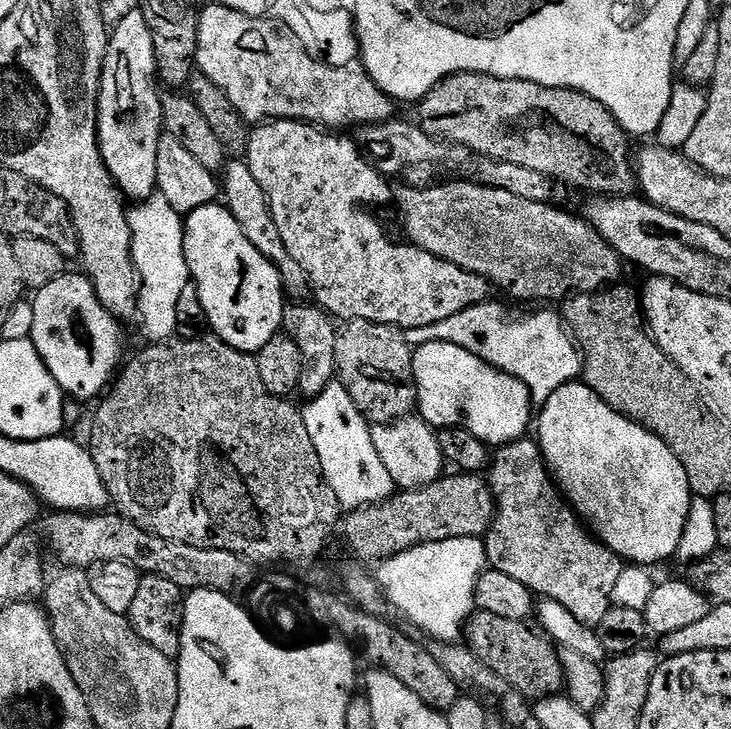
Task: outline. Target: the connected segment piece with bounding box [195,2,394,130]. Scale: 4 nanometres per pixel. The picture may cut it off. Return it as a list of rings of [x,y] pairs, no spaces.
[[[212,2],[205,12],[199,13],[195,67],[199,75],[208,76],[214,86],[224,91],[226,98],[234,102],[240,117],[252,126],[270,120],[304,120],[329,130],[352,130],[365,124],[380,124],[394,116],[392,97],[372,81],[363,63],[349,64],[346,68],[325,64],[304,49],[290,26],[267,16],[247,16],[219,2]]]

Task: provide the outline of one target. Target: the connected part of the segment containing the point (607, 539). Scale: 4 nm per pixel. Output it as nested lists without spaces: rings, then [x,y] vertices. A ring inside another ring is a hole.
[[[573,382],[554,390],[554,394],[550,394],[548,401],[539,409],[538,424],[539,420],[538,443],[544,452],[544,461],[548,464],[561,493],[572,505],[576,515],[591,529],[596,539],[603,542],[611,552],[617,552],[621,560],[631,562],[636,566],[653,566],[652,564],[660,564],[663,560],[673,559],[682,542],[682,530],[686,530],[686,518],[690,514],[690,506],[694,497],[690,482],[686,478],[686,470],[682,466],[682,462],[678,462],[678,458],[670,450],[670,446],[666,446],[666,442],[662,442],[662,438],[658,438],[649,428],[643,428],[640,424],[633,422],[630,417],[618,414],[583,382]]]

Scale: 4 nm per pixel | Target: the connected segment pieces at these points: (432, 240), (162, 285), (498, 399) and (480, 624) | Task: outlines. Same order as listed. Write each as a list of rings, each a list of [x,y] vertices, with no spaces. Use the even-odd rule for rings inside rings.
[[[463,178],[449,180],[452,180],[449,184],[436,184],[433,188],[404,188],[395,193],[394,204],[400,207],[400,220],[408,235],[405,237],[417,248],[462,270],[485,276],[497,289],[505,288],[520,300],[563,301],[575,292],[599,293],[619,281],[616,279],[620,271],[626,268],[625,261],[621,260],[614,246],[579,215],[571,216],[564,212],[568,210],[560,206],[514,198],[514,194],[506,194],[506,190],[469,184]]]
[[[153,194],[128,208],[128,221],[132,235],[132,261],[140,281],[138,321],[149,341],[171,340],[176,336],[178,326],[178,298],[190,283],[184,249],[185,217],[176,212],[166,198]]]
[[[441,340],[423,341],[413,351],[414,378],[416,379],[416,402],[421,420],[433,428],[464,428],[474,438],[489,446],[503,446],[515,440],[525,439],[529,435],[528,423],[534,420],[534,401],[530,390],[518,378],[506,374],[500,368],[490,366],[478,354],[454,346],[454,342]]]
[[[476,610],[473,611],[466,625],[466,643],[475,656],[482,658],[482,662],[486,662],[486,666],[490,666],[490,670],[494,670],[502,677],[509,689],[521,692],[529,701],[535,702],[545,696],[558,696],[565,691],[560,648],[556,641],[540,627],[539,623],[501,618],[498,614]]]

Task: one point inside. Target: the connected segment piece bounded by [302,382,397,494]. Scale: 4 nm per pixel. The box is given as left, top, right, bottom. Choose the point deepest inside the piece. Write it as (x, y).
(342, 435)

